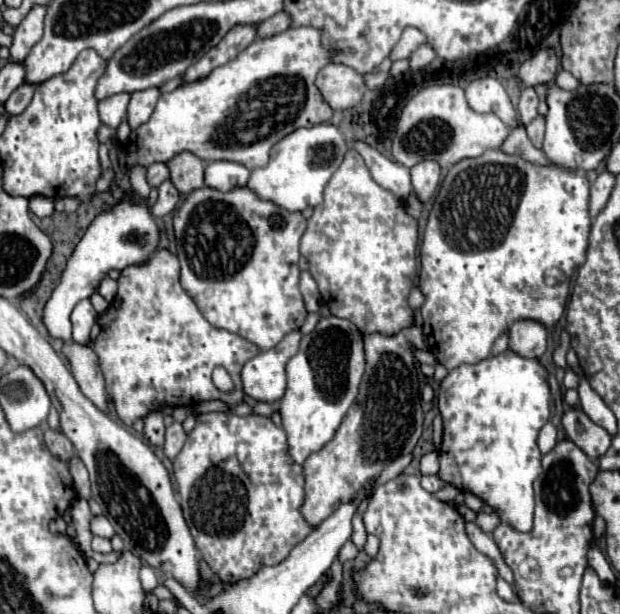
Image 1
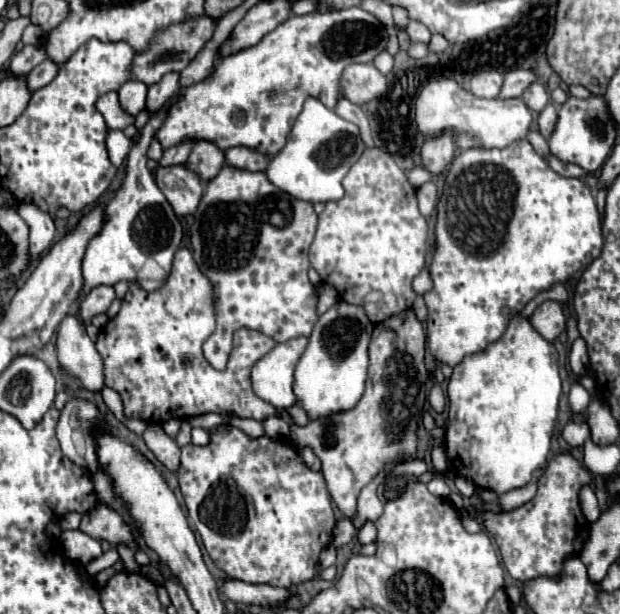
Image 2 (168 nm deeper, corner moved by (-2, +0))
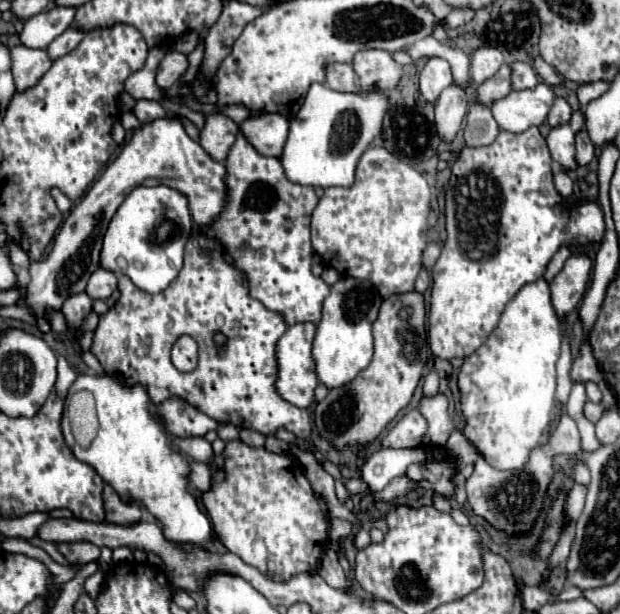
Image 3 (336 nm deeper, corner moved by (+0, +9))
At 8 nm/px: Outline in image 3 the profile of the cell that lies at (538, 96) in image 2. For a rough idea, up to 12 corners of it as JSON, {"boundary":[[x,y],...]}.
{"boundary":[[511,63],[511,89],[537,85],[537,75],[529,63]]}

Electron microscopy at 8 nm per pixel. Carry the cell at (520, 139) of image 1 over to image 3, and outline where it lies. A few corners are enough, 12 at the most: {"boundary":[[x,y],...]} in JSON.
{"boundary":[[583,131],[579,137],[577,163],[587,165],[593,159],[593,145]]}

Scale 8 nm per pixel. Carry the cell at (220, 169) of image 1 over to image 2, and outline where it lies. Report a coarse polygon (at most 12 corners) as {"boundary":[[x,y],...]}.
{"boundary":[[237,146],[225,152],[225,166],[261,172],[267,156]]}

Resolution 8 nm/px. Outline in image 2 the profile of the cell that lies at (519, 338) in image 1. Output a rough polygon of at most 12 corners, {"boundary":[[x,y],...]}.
{"boundary":[[557,302],[537,306],[529,322],[547,342],[565,330]]}

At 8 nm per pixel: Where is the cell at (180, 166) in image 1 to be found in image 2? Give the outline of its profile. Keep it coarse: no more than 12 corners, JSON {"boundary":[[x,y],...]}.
{"boundary":[[195,142],[185,162],[203,182],[225,164],[223,150],[211,142]]}

